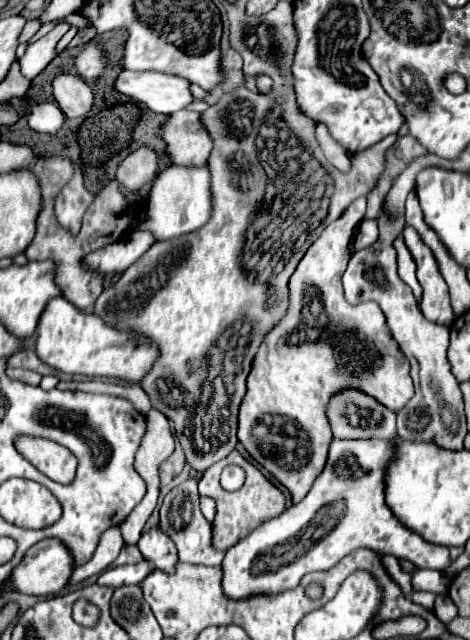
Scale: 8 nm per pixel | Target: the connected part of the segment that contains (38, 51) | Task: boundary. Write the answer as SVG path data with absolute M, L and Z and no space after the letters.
M60 23L56 25L48 35L40 37L38 41L34 41L24 57L20 59L22 65L22 75L26 79L34 79L38 77L38 73L42 73L46 69L46 65L50 63L56 56L56 45L64 34L69 30L70 25L67 23Z

